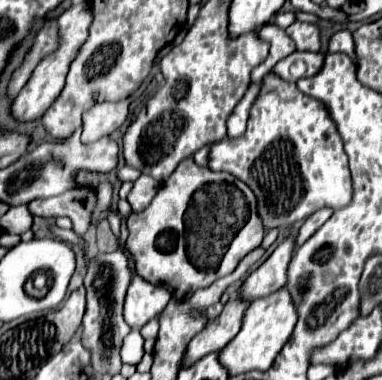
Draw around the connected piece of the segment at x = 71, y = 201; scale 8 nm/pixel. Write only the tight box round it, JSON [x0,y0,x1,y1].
[28,186,98,234]

